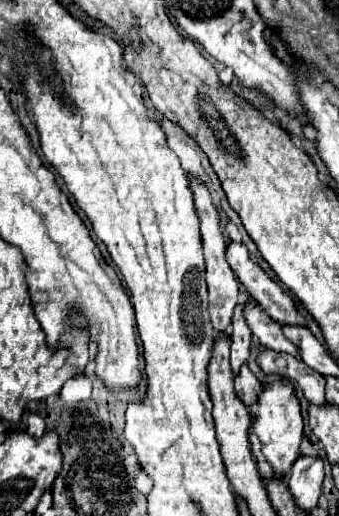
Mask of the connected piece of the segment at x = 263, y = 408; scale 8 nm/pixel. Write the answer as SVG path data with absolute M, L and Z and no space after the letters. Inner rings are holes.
M280 378L264 386L264 390L258 394L258 410L256 410L256 420L252 424L252 432L262 442L262 454L272 466L276 476L284 476L296 462L300 454L302 428L304 428L304 420L300 414L300 402L296 398L292 382L286 378Z

